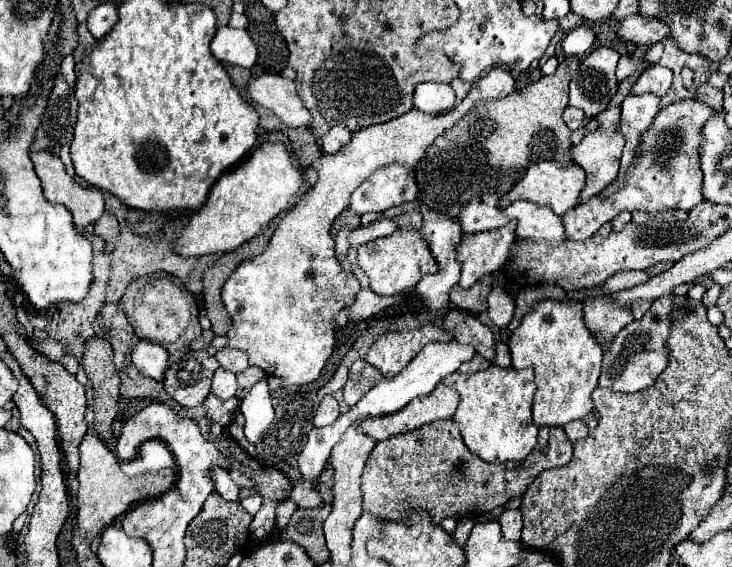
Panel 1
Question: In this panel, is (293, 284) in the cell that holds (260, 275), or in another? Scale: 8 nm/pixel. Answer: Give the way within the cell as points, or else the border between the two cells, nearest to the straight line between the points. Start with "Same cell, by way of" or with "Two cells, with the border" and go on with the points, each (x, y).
Same cell, by way of (276, 282)

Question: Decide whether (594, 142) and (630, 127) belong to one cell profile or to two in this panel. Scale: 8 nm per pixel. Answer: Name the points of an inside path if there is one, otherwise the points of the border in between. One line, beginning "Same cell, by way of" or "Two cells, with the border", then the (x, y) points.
Two cells, with the border (617, 129), (625, 138), (625, 146), (619, 169), (621, 175)

